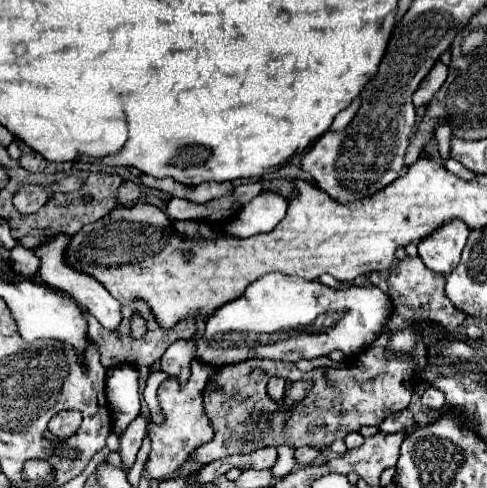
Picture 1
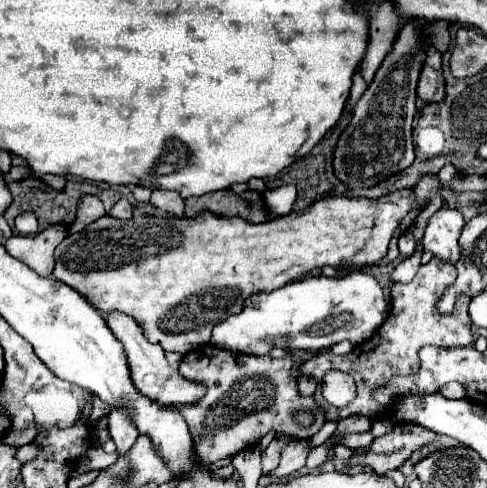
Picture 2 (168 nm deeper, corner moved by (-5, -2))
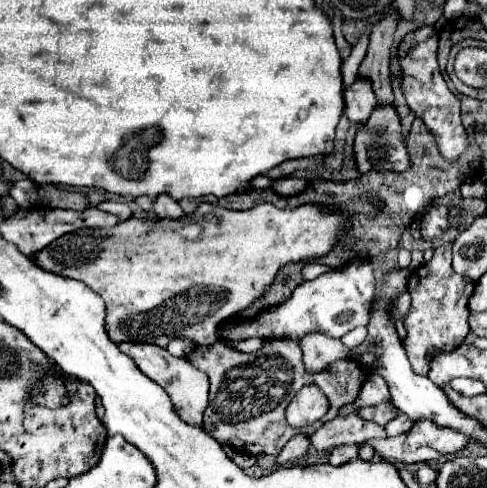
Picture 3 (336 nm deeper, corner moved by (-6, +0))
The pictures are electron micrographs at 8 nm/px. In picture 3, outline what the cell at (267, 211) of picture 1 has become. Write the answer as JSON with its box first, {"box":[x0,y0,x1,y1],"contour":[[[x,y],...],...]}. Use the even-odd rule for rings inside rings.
{"box":[273,178,307,196],"contour":[[[279,178],[273,182],[275,192],[281,196],[295,196],[295,194],[303,192],[305,186],[307,186],[307,180],[303,180],[303,178]]]}

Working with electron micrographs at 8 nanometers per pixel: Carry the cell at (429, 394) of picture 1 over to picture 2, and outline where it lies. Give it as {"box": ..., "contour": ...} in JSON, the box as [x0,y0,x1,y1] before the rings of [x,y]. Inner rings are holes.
{"box":[440,382,466,398],"contour":[[[450,382],[450,384],[444,384],[444,386],[440,388],[440,394],[446,396],[446,398],[464,398],[464,396],[466,396],[466,390],[462,388],[462,384]]]}

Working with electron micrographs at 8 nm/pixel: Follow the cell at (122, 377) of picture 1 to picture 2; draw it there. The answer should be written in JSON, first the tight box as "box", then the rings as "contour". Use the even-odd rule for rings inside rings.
{"box":[108,408,138,454],"contour":[[[112,408],[112,412],[108,414],[108,432],[116,442],[120,454],[130,450],[138,438],[138,428],[130,420],[126,408]]]}

